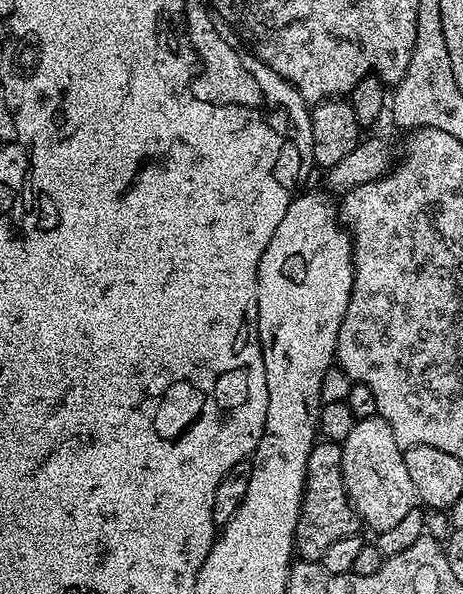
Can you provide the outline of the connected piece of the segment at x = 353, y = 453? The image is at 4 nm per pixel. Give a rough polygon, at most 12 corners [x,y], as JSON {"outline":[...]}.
{"outline":[[383,419],[345,437],[343,480],[375,533],[416,510],[404,448]]}

